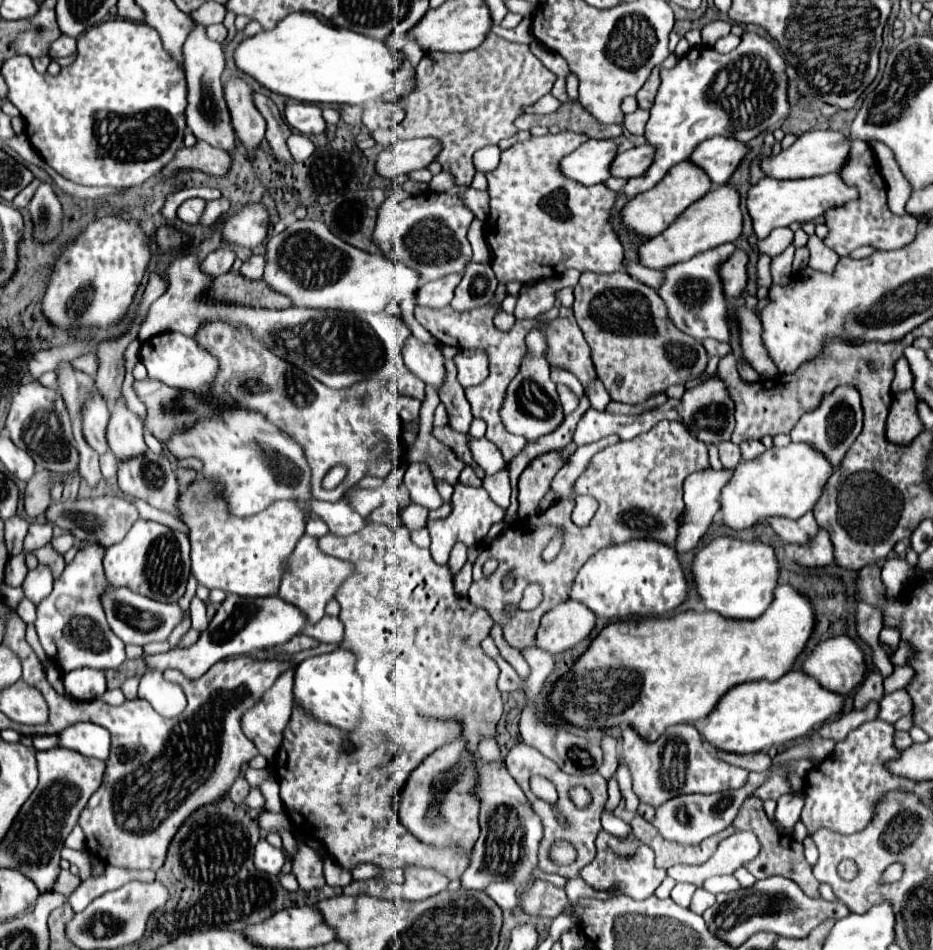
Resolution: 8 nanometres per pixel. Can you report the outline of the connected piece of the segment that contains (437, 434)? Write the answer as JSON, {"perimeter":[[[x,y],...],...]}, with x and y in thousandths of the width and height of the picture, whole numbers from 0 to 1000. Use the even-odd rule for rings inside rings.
{"perimeter":[[[476,448],[476,451],[465,451],[465,461],[467,463],[472,463],[474,467],[478,467],[478,469],[482,469],[487,476],[489,476],[489,480],[493,482],[493,484],[497,484],[499,488],[506,488],[506,492],[511,499],[512,502],[519,504],[521,499],[519,495],[512,491],[512,488],[506,482],[506,476],[504,476],[504,457],[493,457],[493,455],[489,455],[489,453],[484,453],[482,448]]]}

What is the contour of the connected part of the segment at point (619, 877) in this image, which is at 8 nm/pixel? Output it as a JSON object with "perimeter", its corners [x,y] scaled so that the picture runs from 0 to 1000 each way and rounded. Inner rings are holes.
{"perimeter":[[[645,874],[639,882],[639,893],[641,893],[641,899],[637,907],[632,907],[622,918],[622,923],[639,937],[652,937],[658,928],[662,928],[671,939],[675,939],[677,945],[690,947],[699,943],[701,937],[714,924],[714,917],[702,913],[700,895],[686,888],[686,884],[682,884],[677,876],[671,882],[660,882]]]}

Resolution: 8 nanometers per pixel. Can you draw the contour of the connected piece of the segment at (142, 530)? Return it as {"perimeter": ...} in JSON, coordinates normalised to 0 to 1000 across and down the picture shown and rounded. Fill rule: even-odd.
{"perimeter":[[[150,545],[131,571],[114,577],[111,602],[120,617],[135,617],[169,634],[191,634],[199,621],[204,606],[202,562]]]}

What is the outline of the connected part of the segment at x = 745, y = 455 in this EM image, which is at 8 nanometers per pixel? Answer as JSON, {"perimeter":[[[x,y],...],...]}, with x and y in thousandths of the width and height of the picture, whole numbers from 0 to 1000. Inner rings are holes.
{"perimeter":[[[795,465],[793,467],[793,474],[795,474],[795,484],[808,484],[812,482],[821,472],[817,465]]]}

